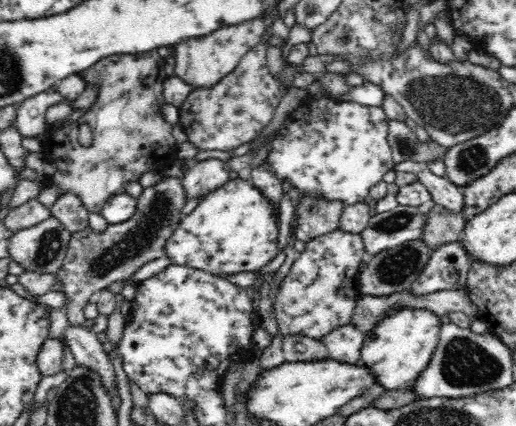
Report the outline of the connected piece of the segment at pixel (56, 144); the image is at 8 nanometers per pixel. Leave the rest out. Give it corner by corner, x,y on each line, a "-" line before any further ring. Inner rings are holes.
156,49
144,53
116,54
102,58
97,64
80,72
88,84
98,84
100,93
97,101
85,115
75,121
55,124
44,137
42,157
56,165
52,175
42,175
42,187
55,185
58,195
65,193
78,196
88,213
101,213
104,204
113,196
126,193
126,185
139,181
148,171
162,172
173,159
177,158
176,138
172,136
172,124
166,122
160,114
160,108
165,103
163,87
168,79
164,71
165,59
160,57
-
78,125
90,125
93,133
92,143
82,146
78,142

